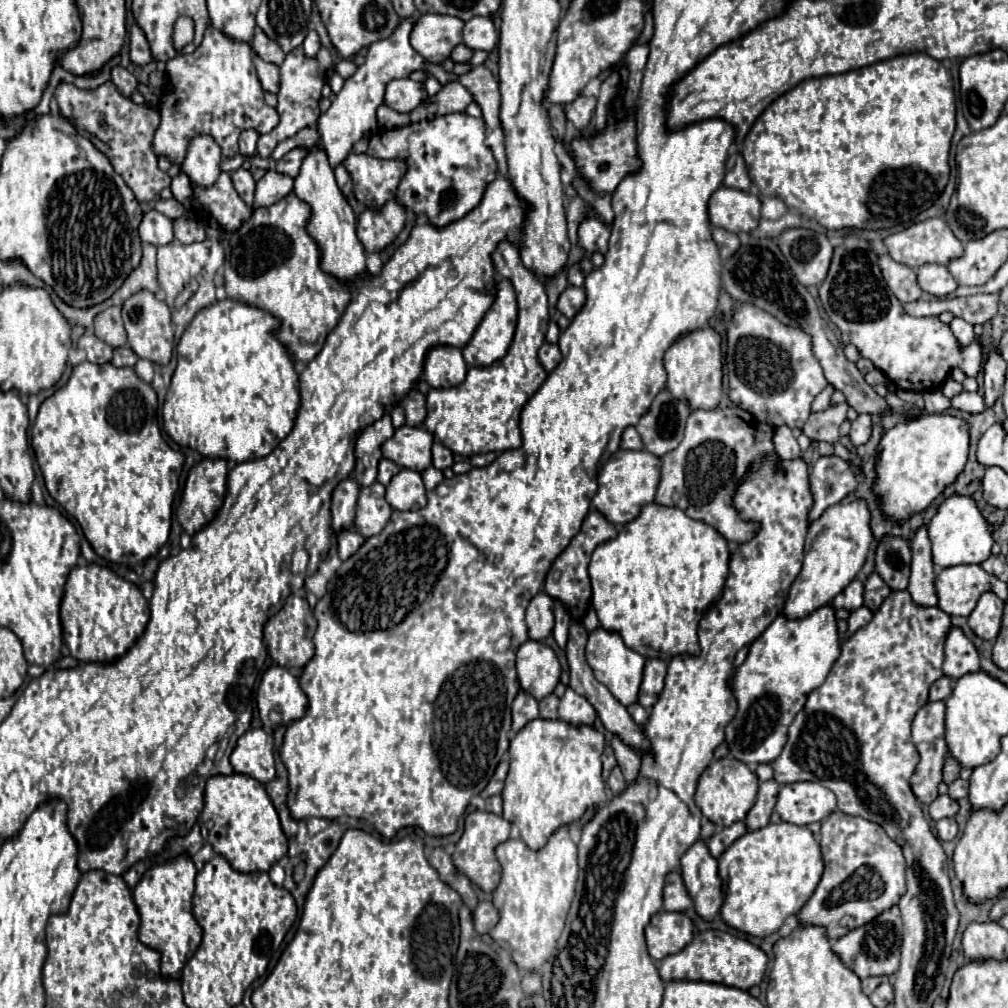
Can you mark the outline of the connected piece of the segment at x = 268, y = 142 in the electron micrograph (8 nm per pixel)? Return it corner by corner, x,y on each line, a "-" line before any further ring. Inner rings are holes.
296,48
292,52
286,54
286,60
280,64
280,90
278,90
278,116
280,116
280,124
270,130
268,134
262,134
258,138
258,156
268,158
272,154
272,150
276,148
278,142
292,138
298,130
316,124
318,116
320,116
320,108
318,102
322,98
322,78
318,74
318,62
314,58
306,58
302,48

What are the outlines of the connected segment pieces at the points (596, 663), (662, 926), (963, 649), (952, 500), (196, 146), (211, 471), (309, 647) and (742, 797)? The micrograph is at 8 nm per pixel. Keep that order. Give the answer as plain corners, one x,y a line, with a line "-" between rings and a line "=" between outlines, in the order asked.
598,626
596,630
592,630
588,634
588,644
586,644
586,660
596,676
596,680
600,680
602,684
606,684
606,688
612,692
612,696
622,702
624,706
634,704
638,698
638,688
642,682
642,668
646,664
646,658
634,650
630,650
622,636
618,632
610,632
604,630
602,626
=
658,912
652,916
646,928
648,952
654,960
662,960
670,954
680,952
690,944
694,936
694,924
684,912
=
952,626
946,634
942,670
952,680
956,680
958,676
964,676
966,672
980,670
980,658
978,658
976,646
964,636
964,632
958,626
=
952,494
938,506
936,514
928,522
928,534
932,540
934,564
940,568
984,562
990,556
994,544
990,524
978,510
976,500
972,496
962,496
962,494
=
196,136
190,142
182,172
200,188
210,188
220,176
220,148
212,136
=
206,458
190,470
184,490
182,490
180,504
176,508
176,518
188,536
194,536
198,530
202,530
206,524
210,524
210,520
216,516
218,508
222,506
224,494
226,494
226,476
228,476
226,460
208,460
=
290,594
280,612
276,612
264,626
264,644
268,654
278,666
284,668
302,668
314,656
312,636
316,632
316,620
308,602
300,594
=
720,758
714,760
698,780
696,788
696,804
702,814
718,826
730,826
738,820
744,820
748,810
754,806
758,792
758,776
740,760

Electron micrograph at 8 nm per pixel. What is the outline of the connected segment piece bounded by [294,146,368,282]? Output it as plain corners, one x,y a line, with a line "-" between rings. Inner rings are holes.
318,146
312,148
308,152
308,156
304,158
300,174
294,180
294,194
302,202
306,202
312,210
312,214
306,222
306,230
320,248
320,268
340,282
358,282
358,280
366,278
368,276
366,252
356,236
354,212
348,206
342,192
338,190
334,170
330,168
328,156
326,156
326,152
322,152
322,148
318,148

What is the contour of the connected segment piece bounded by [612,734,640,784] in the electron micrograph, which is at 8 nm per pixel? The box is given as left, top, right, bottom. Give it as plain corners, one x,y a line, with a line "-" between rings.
616,734
612,736
612,748
614,748
614,756
618,760
618,766
622,768
622,774
624,778
628,780
634,780
634,776
638,776
638,768
640,768
640,754
638,750
634,750
632,746
624,744

